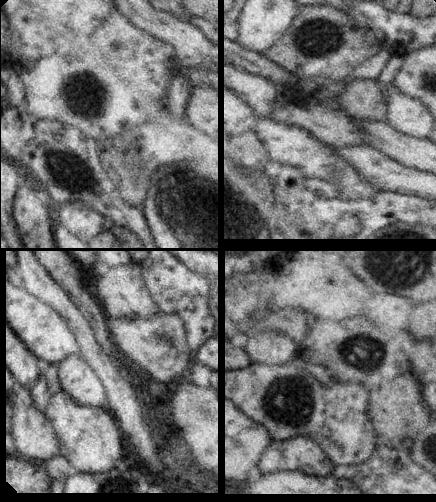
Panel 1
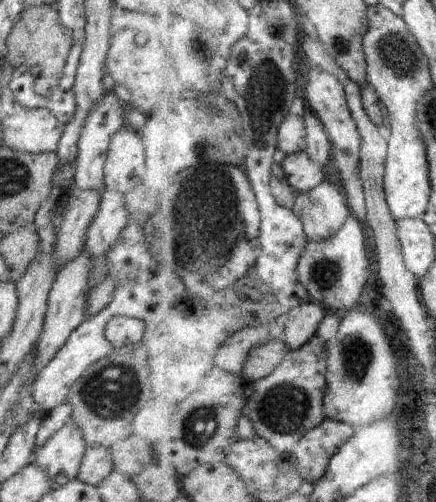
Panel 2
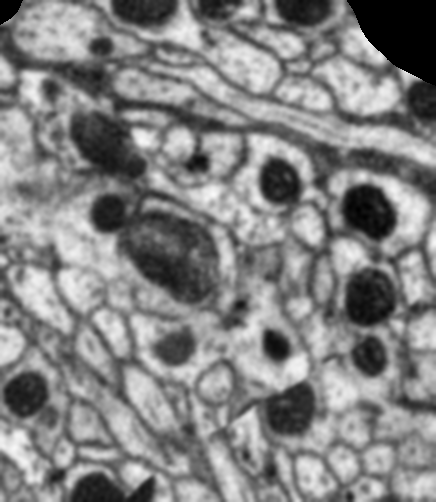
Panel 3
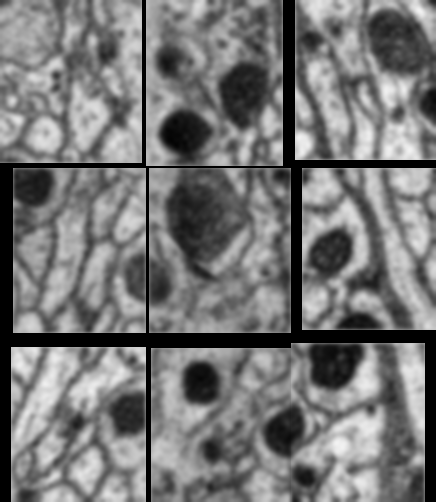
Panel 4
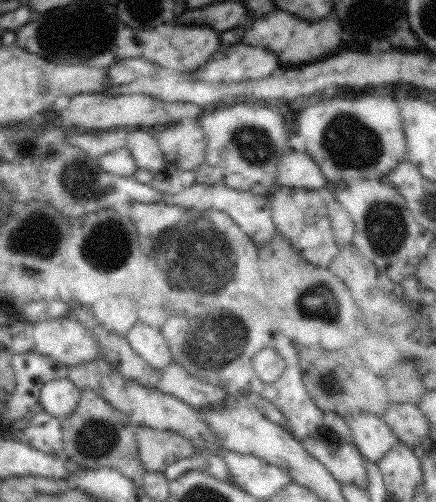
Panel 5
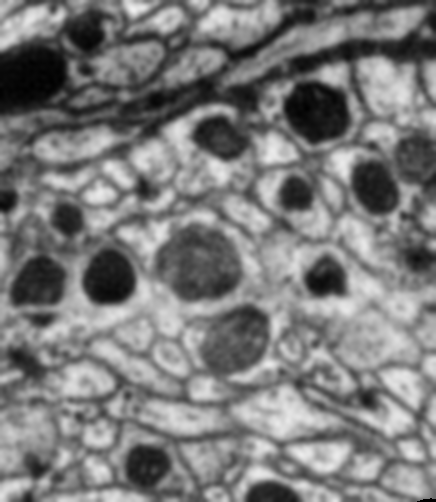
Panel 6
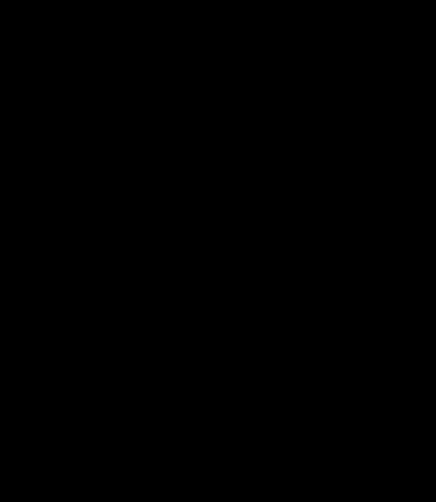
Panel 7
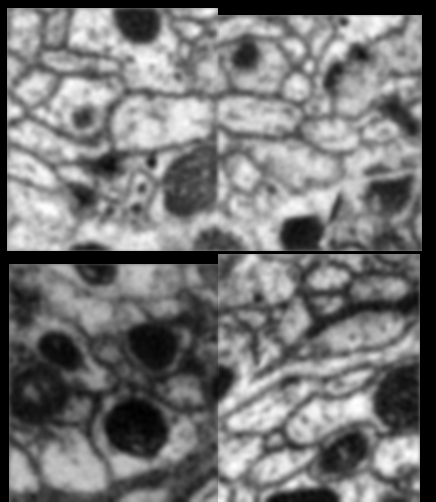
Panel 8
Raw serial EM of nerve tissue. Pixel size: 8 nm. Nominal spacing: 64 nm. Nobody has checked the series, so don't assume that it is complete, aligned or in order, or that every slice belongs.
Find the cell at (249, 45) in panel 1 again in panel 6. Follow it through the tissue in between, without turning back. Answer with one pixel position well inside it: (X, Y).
(100, 435)

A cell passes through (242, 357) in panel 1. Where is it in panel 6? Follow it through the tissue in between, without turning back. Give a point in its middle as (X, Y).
(273, 145)

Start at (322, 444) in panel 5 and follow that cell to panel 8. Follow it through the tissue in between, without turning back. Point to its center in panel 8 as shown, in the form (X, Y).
(51, 148)

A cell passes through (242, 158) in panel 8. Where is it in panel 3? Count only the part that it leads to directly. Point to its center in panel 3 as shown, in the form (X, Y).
(112, 325)

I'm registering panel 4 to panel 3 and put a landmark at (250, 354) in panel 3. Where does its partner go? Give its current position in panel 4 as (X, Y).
(180, 364)

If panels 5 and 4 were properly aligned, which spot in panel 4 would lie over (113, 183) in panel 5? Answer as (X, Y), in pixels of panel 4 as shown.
(245, 123)

